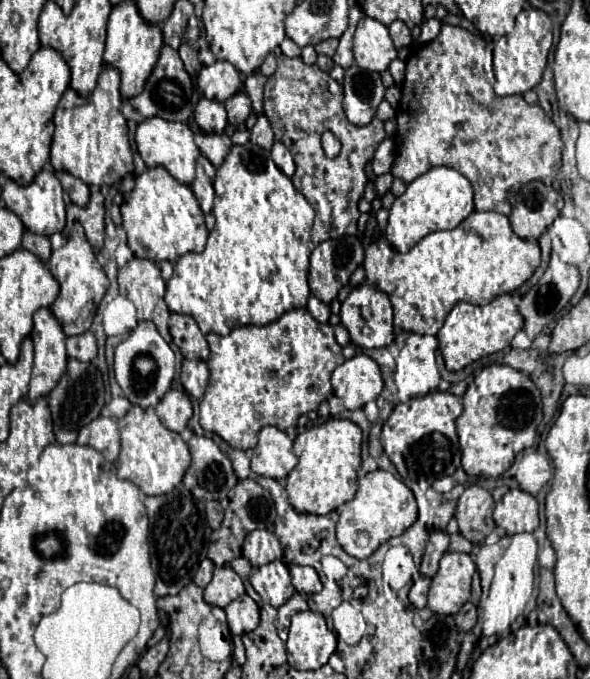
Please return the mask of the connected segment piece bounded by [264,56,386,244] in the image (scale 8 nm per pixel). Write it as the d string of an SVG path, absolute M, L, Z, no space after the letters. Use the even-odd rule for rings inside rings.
M288 56L278 58L278 68L268 78L264 88L264 114L272 124L274 140L282 142L292 152L296 162L292 184L300 194L304 194L316 212L312 228L314 244L358 232L358 200L364 196L364 188L368 184L364 168L374 158L380 142L386 138L384 122L378 118L366 126L350 124L342 110L342 96L342 86L334 82L328 72L322 72L316 64L304 64L302 58ZM326 130L342 142L342 150L336 158L328 158L320 144Z

